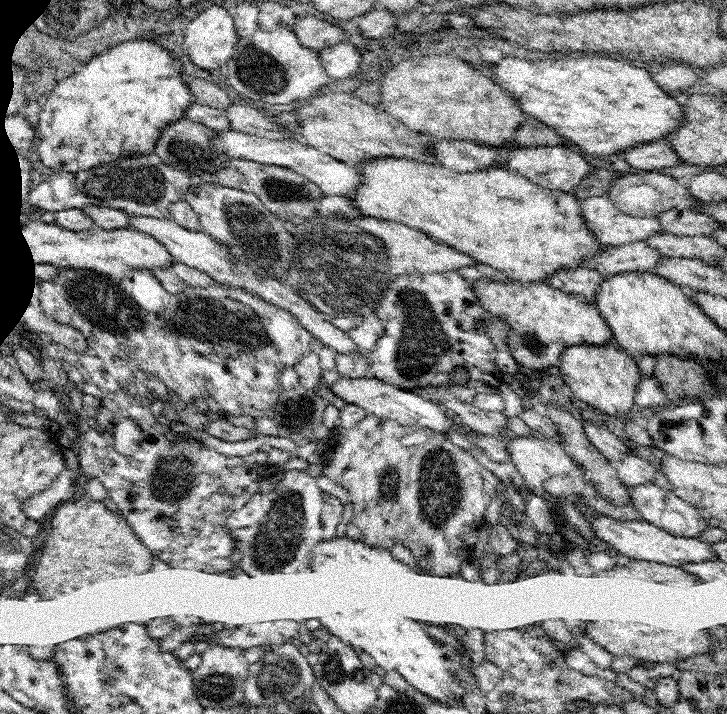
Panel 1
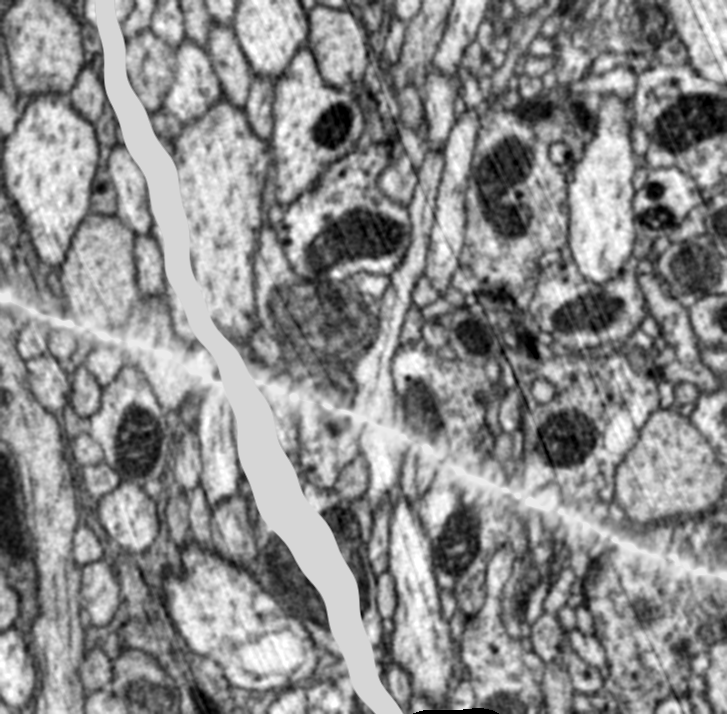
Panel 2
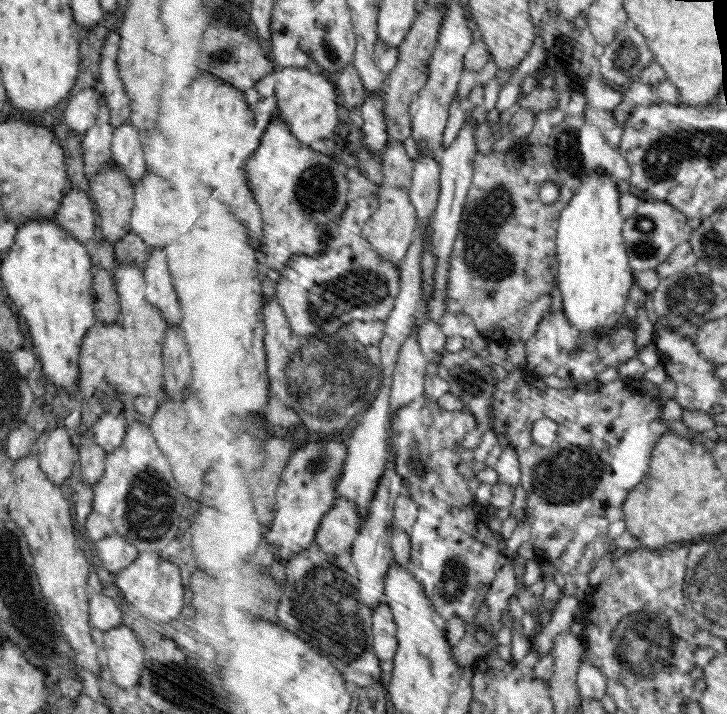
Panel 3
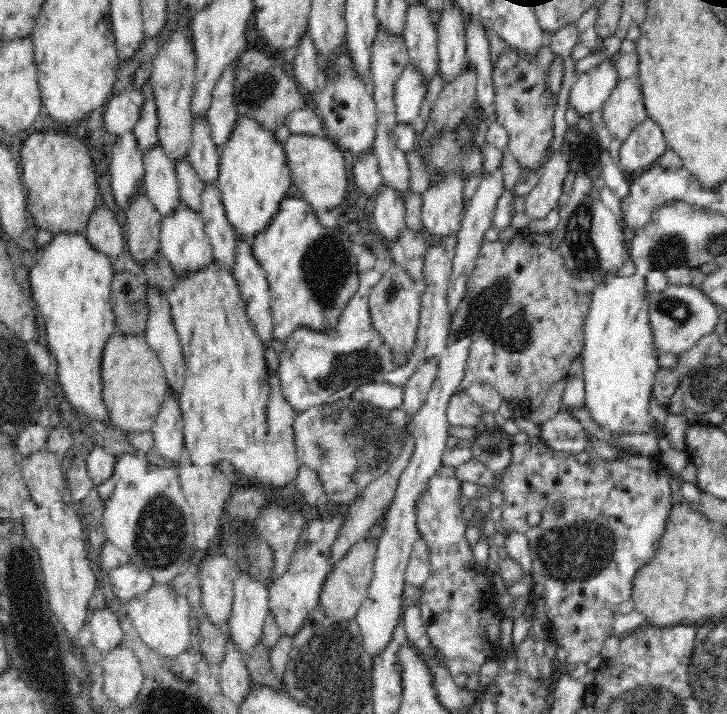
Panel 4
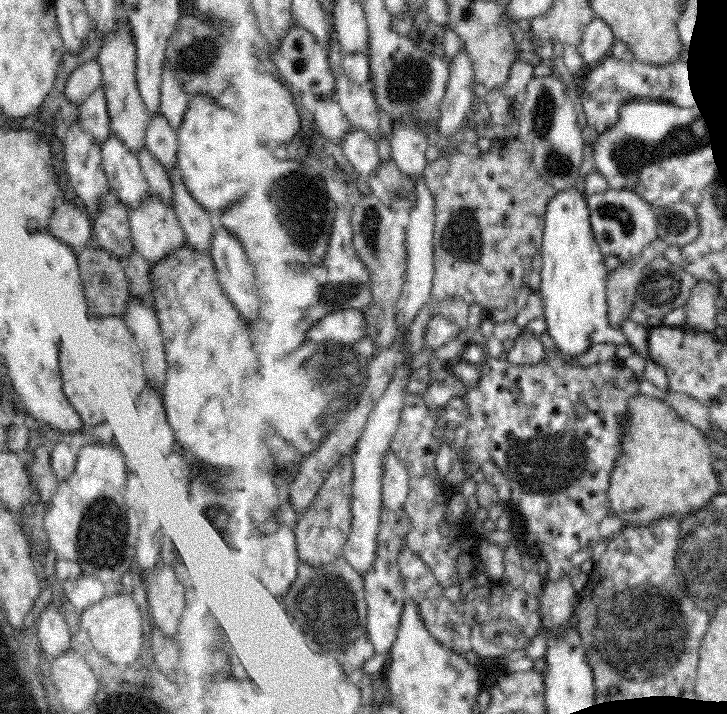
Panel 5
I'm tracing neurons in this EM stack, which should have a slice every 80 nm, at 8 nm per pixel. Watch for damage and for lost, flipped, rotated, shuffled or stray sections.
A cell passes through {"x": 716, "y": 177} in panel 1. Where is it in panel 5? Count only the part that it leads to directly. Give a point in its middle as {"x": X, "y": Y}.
{"x": 83, "y": 82}

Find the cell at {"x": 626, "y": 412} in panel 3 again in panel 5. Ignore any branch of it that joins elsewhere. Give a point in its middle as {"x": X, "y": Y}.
{"x": 559, "y": 466}

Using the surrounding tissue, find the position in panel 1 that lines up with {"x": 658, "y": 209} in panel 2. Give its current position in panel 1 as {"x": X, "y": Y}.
{"x": 342, "y": 668}

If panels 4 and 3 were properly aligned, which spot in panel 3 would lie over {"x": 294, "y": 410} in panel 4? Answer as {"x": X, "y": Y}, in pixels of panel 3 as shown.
{"x": 297, "y": 342}

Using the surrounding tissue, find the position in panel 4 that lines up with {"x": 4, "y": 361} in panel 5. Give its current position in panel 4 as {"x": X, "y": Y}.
{"x": 52, "y": 357}

